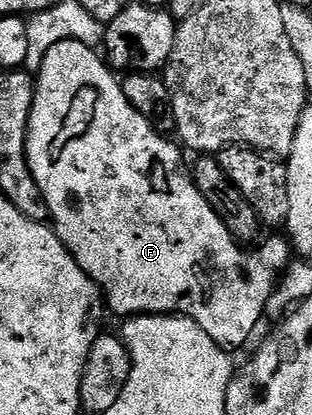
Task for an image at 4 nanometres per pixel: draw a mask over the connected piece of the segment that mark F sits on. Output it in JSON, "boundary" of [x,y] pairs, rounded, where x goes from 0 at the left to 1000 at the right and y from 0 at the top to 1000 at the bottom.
{"boundary":[[[196,99],[196,108],[170,108],[170,118],[157,118],[157,128],[144,128],[144,147],[131,157],[131,166],[119,176],[112,190],[112,241],[99,255],[99,280],[93,282],[93,301],[87,304],[87,386],[93,388],[93,407],[106,417],[106,427],[119,436],[119,446],[131,446],[131,465],[144,465],[144,494],[157,494],[157,528],[170,540],[176,569],[208,590],[231,619],[247,629],[247,639],[260,639],[260,648],[272,655],[292,675],[311,684],[321,704],[337,713],[337,730],[359,740],[375,757],[394,759],[391,764],[429,764],[439,759],[558,759],[593,769],[615,769],[631,786],[657,793],[657,802],[670,802],[670,812],[718,841],[744,841],[740,836],[779,836],[804,817],[804,805],[830,788],[830,776],[843,769],[843,747],[859,747],[869,708],[881,704],[885,689],[901,665],[923,651],[926,636],[939,624],[939,607],[917,578],[917,573],[894,571],[894,576],[856,576],[817,607],[788,605],[779,590],[769,590],[750,569],[740,569],[734,552],[721,552],[715,537],[696,523],[696,513],[683,513],[683,504],[670,504],[670,484],[657,484],[657,475],[644,475],[644,465],[631,455],[622,431],[612,429],[603,405],[587,405],[587,373],[590,366],[577,361],[558,342],[545,345],[532,323],[500,316],[497,304],[478,292],[465,292],[465,282],[452,282],[452,272],[439,272],[439,263],[426,263],[426,253],[413,253],[413,243],[394,222],[391,198],[375,188],[372,173],[337,149],[333,135],[321,130],[308,116],[276,113],[260,108],[260,99]]]}

